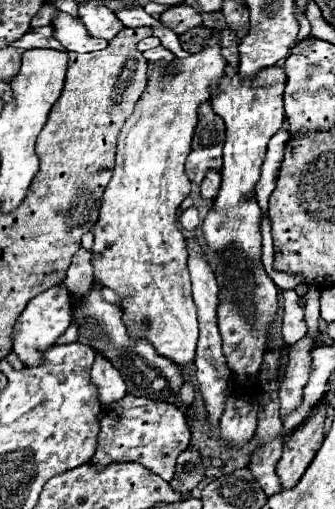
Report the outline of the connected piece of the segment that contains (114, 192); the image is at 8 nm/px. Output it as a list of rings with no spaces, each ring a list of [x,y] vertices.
[[[214,30],[202,52],[178,58],[166,66],[152,66],[148,86],[118,136],[114,174],[104,190],[100,218],[94,226],[94,276],[122,296],[120,306],[124,310],[124,322],[130,336],[134,340],[150,340],[158,354],[174,360],[182,368],[192,364],[198,340],[196,304],[192,300],[190,274],[186,266],[186,238],[178,228],[178,208],[190,194],[190,180],[184,174],[184,162],[190,154],[190,142],[198,120],[196,110],[202,102],[210,100],[210,86],[218,84],[218,78],[224,74],[224,66],[226,60],[220,54],[220,30]]]

